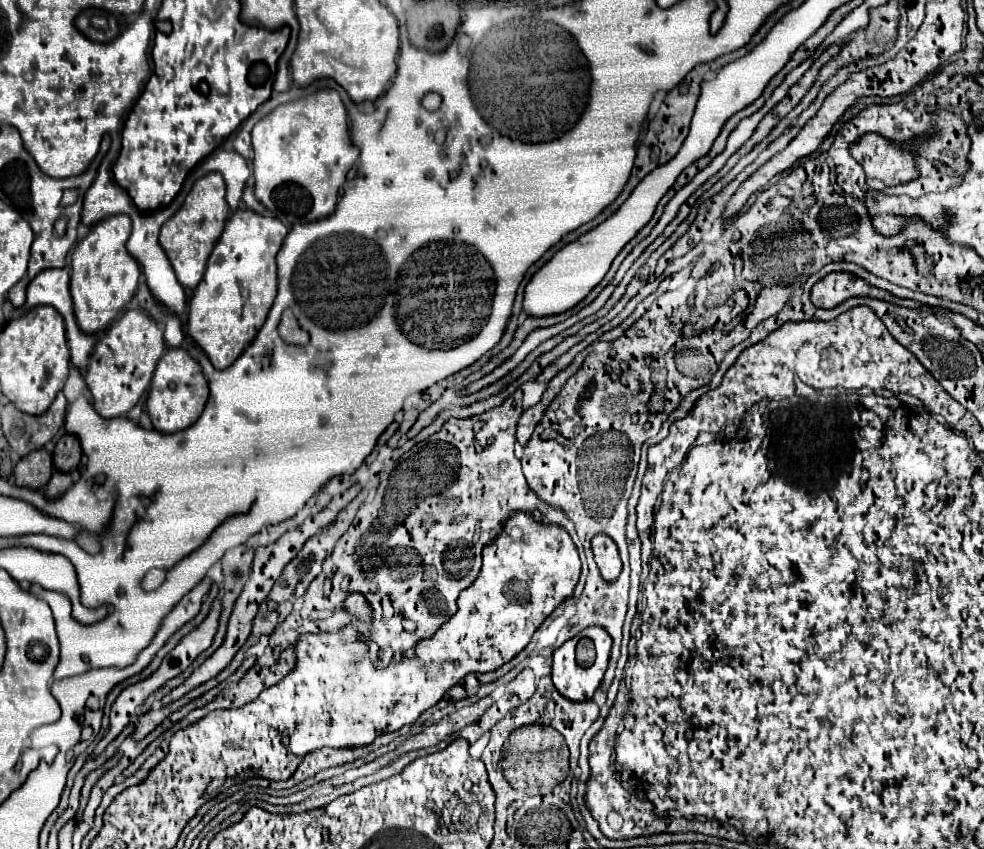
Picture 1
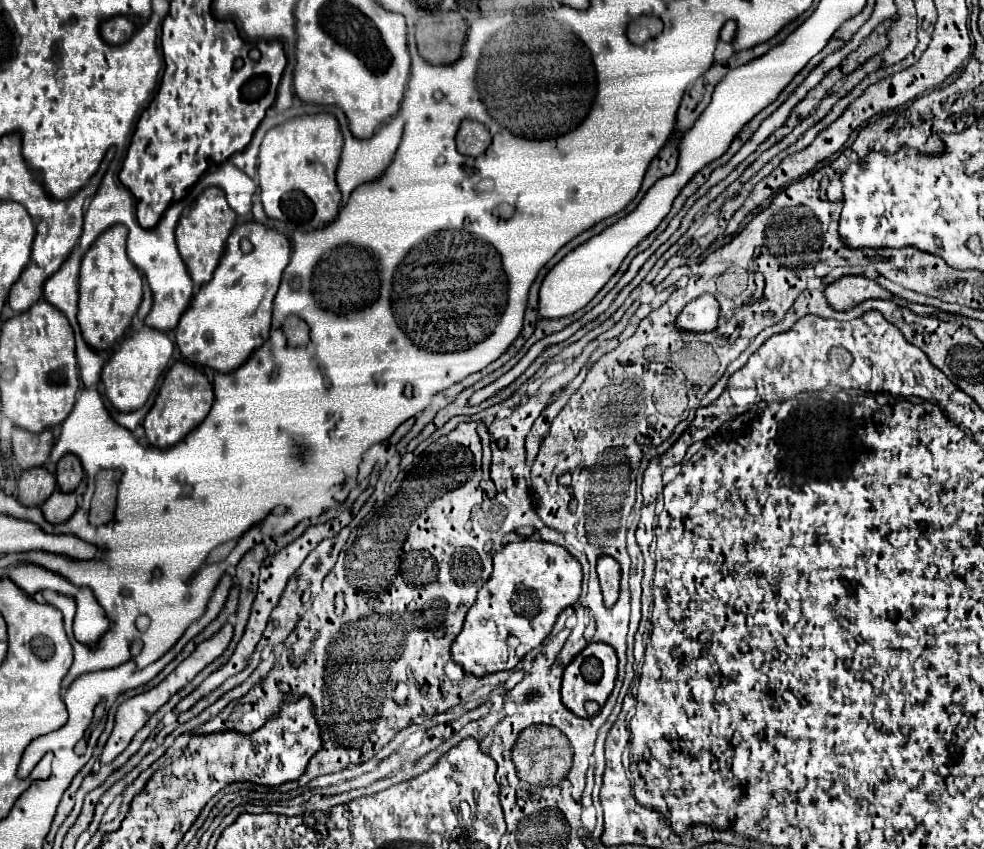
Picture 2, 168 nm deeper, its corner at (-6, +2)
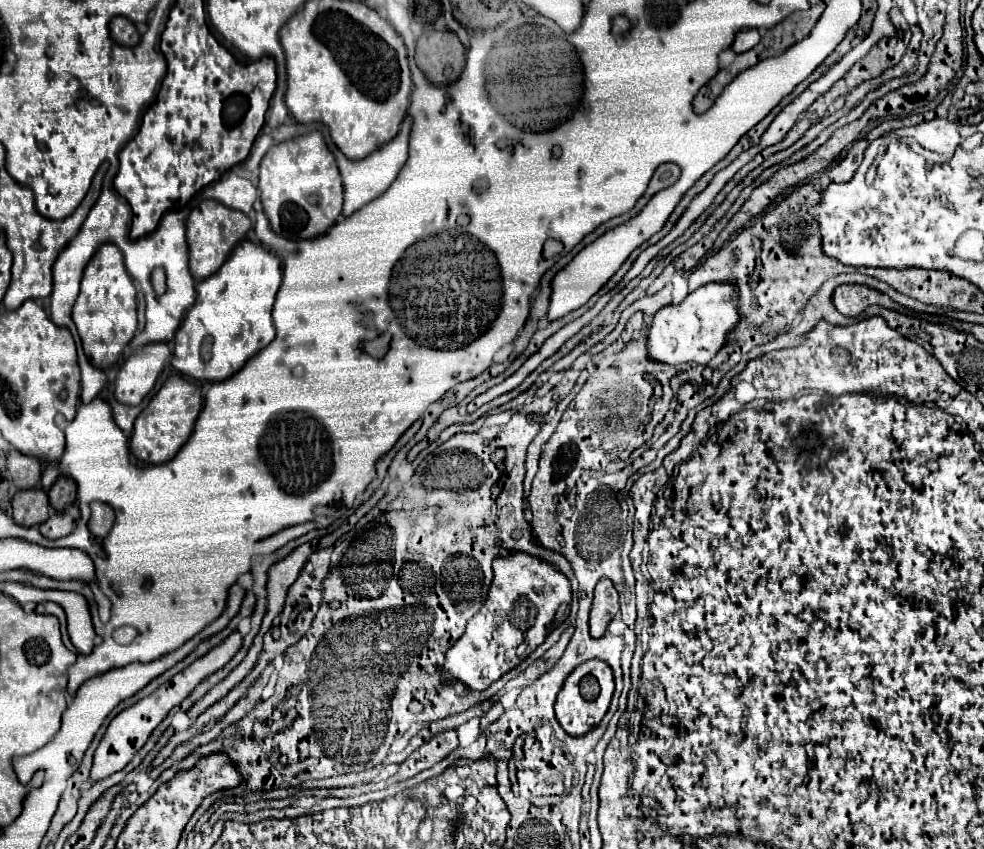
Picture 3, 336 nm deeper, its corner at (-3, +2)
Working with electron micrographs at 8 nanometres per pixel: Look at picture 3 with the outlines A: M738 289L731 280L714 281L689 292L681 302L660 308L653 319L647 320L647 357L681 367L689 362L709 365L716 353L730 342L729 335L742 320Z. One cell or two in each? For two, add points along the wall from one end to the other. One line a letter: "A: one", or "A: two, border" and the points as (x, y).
A: one

